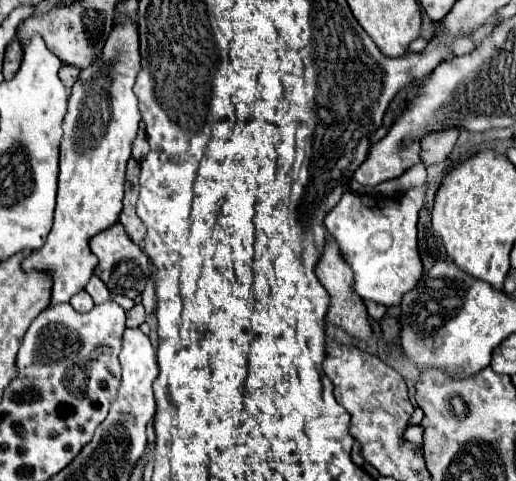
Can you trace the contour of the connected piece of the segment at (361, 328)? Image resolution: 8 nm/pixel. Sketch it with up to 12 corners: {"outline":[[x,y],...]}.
{"outline":[[327,237],[315,265],[331,303],[327,319],[357,341],[371,339],[353,271]]}

